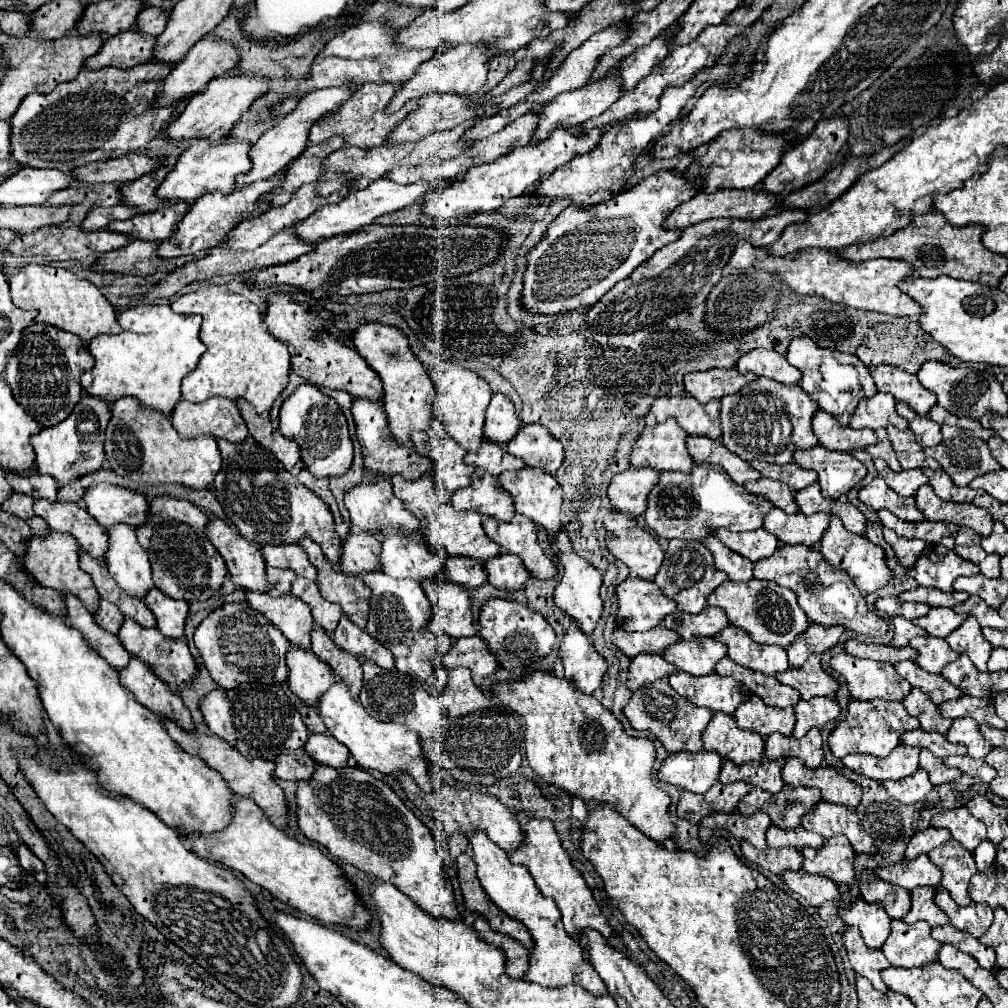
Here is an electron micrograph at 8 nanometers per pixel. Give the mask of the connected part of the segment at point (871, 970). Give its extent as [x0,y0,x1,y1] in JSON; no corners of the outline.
[842,927,888,991]

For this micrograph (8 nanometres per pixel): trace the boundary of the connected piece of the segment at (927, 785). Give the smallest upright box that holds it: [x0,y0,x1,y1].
[882,769,932,803]

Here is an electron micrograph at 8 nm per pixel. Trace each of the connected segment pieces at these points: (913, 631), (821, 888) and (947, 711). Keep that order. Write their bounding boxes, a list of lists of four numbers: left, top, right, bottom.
[[890,617,924,647],[782,871,840,907],[938,695,1006,729]]

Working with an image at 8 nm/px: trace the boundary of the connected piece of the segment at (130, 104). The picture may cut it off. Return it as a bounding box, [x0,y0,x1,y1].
[12,63,178,171]

